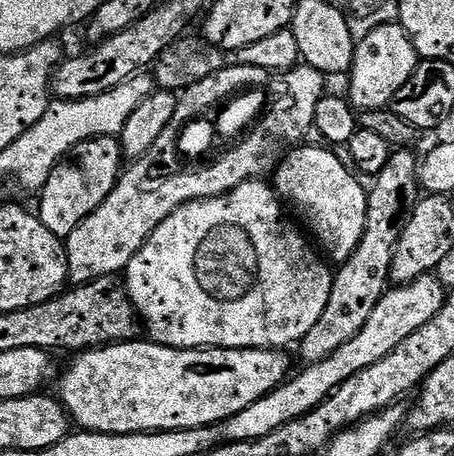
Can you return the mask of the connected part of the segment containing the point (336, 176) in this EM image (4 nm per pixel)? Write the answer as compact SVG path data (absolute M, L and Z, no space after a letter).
M305 145L289 150L283 157L281 165L273 174L272 188L287 206L290 204L294 208L295 215L314 232L313 240L320 249L322 244L321 252L331 262L341 263L353 255L364 235L368 193L364 185L362 189L361 183L357 181L359 178L350 169L351 174L346 170L347 162L342 162L336 154L329 153L334 151Z

